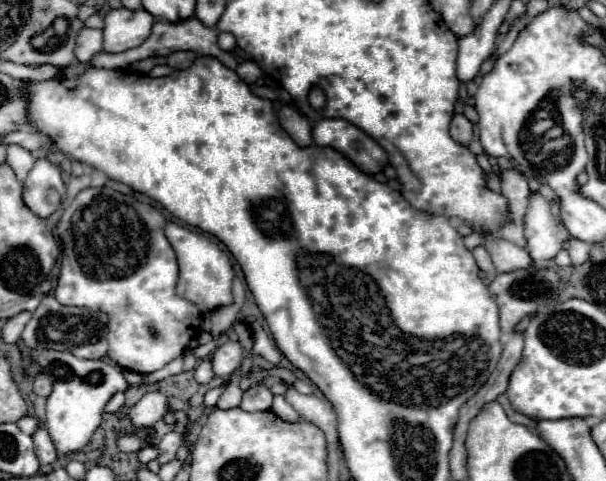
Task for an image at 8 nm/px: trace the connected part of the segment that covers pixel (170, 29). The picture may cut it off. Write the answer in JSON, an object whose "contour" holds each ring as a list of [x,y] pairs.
{"contour":[[[187,18],[187,20],[179,20],[179,22],[167,22],[167,20],[157,20],[155,26],[153,26],[153,32],[151,36],[145,40],[145,44],[137,46],[137,48],[131,48],[131,50],[125,50],[125,52],[119,52],[119,54],[111,54],[111,52],[97,52],[89,64],[95,66],[95,68],[107,68],[107,70],[119,70],[119,68],[127,68],[129,64],[133,62],[139,62],[139,60],[145,60],[149,56],[169,56],[171,52],[177,52],[177,50],[191,50],[191,52],[197,52],[197,54],[203,54],[203,56],[217,56],[227,68],[237,68],[237,60],[231,52],[225,52],[217,46],[217,30],[215,28],[207,28],[203,26],[197,18]]]}

